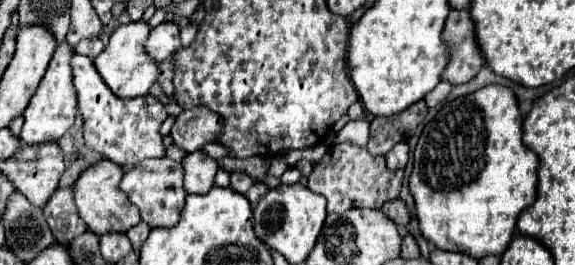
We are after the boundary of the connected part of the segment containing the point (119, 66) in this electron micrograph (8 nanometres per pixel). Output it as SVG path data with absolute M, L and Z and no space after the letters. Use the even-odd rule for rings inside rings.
M130 22L124 26L118 26L106 48L94 58L94 66L98 70L98 74L102 76L104 84L108 84L108 88L118 96L118 98L136 98L136 96L146 96L150 86L156 82L158 78L158 64L146 56L144 52L144 42L150 34L150 26L146 22Z

